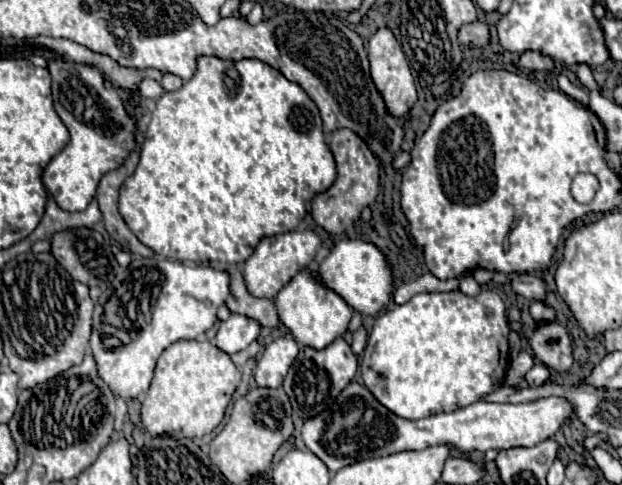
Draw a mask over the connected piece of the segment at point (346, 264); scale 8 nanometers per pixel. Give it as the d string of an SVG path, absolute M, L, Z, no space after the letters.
M364 240L338 242L332 248L330 256L318 266L316 274L324 282L324 286L338 292L346 300L346 304L360 314L376 316L382 308L390 304L390 296L394 292L394 274L388 266L386 256L376 244Z

